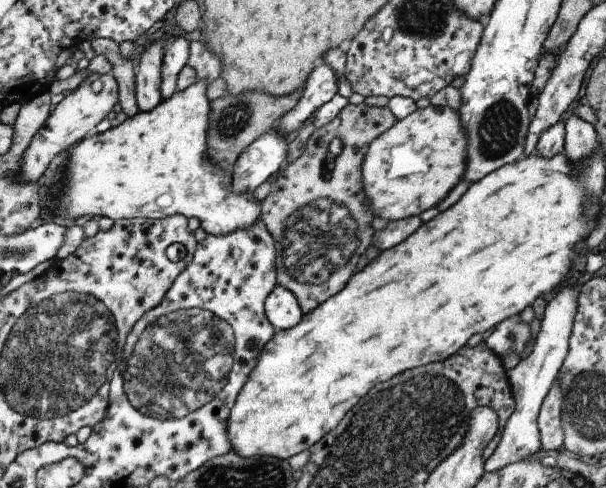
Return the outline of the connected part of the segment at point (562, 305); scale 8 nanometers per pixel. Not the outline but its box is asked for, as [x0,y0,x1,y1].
[484,285,579,472]

